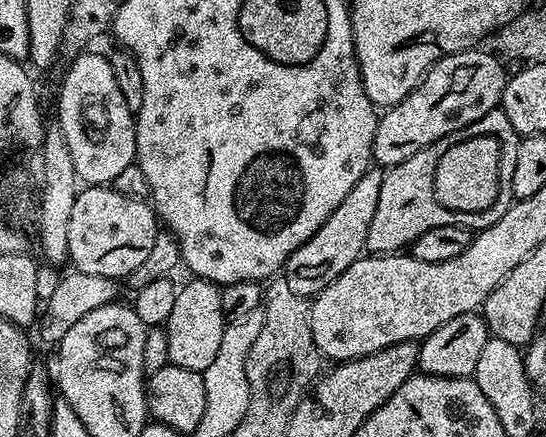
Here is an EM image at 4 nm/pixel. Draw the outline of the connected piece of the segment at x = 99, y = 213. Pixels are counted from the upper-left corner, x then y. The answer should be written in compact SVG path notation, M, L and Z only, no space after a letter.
M112 186L85 187L77 195L70 214L68 258L71 267L86 274L127 278L149 257L157 231L158 217L151 203L126 198Z

